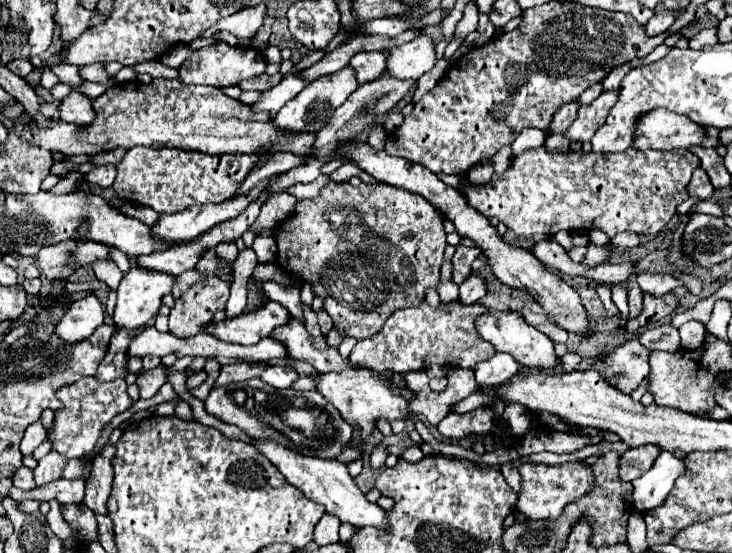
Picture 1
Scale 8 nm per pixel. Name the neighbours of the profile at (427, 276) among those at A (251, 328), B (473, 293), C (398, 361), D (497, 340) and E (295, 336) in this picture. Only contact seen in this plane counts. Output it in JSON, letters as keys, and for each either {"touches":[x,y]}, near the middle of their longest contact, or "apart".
{"A":"apart","B":"apart","C":{"touches":[389,316]},"D":"apart","E":{"touches":[328,343]}}

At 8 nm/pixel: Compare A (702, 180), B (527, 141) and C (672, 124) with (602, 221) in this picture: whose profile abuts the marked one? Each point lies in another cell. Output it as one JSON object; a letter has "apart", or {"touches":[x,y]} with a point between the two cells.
{"A":{"touches":[689,181]},"B":{"touches":[527,149]},"C":{"touches":[659,150]}}

